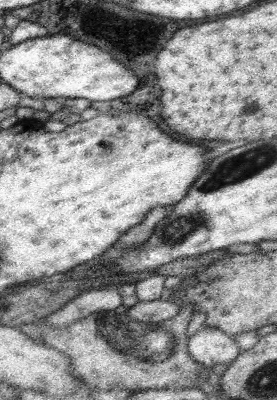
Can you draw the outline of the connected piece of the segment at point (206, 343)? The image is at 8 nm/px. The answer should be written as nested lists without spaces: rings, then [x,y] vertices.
[[[201,326],[188,337],[186,348],[193,361],[211,368],[213,365],[231,363],[240,352],[237,344],[223,331]]]

